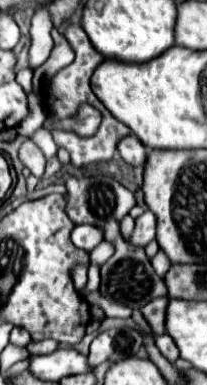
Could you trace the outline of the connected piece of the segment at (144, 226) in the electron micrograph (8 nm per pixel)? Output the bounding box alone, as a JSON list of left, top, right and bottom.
[129,209,157,247]

